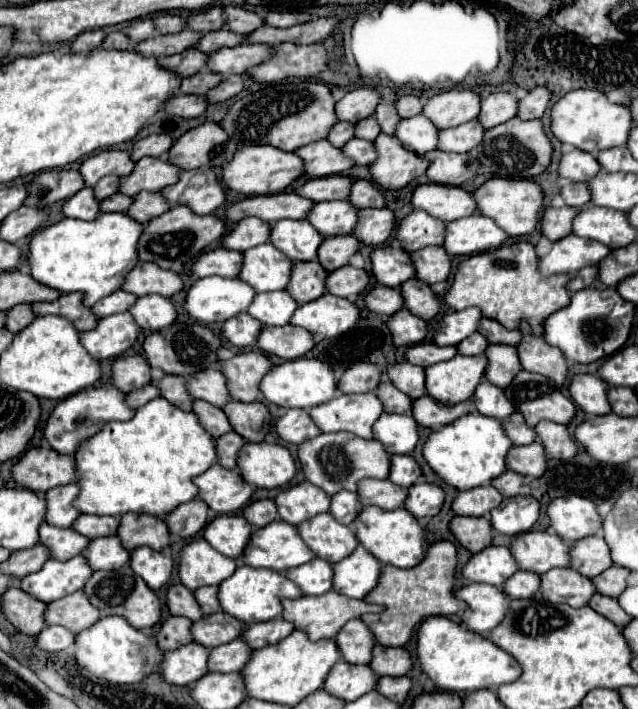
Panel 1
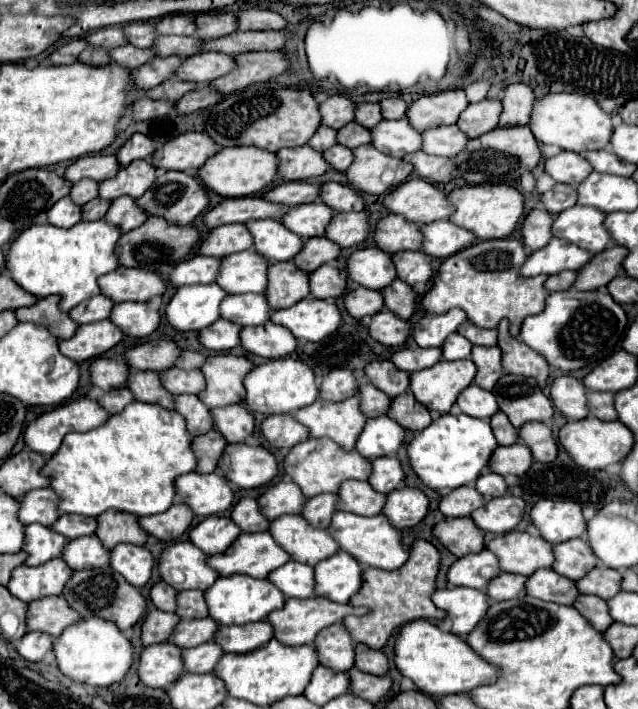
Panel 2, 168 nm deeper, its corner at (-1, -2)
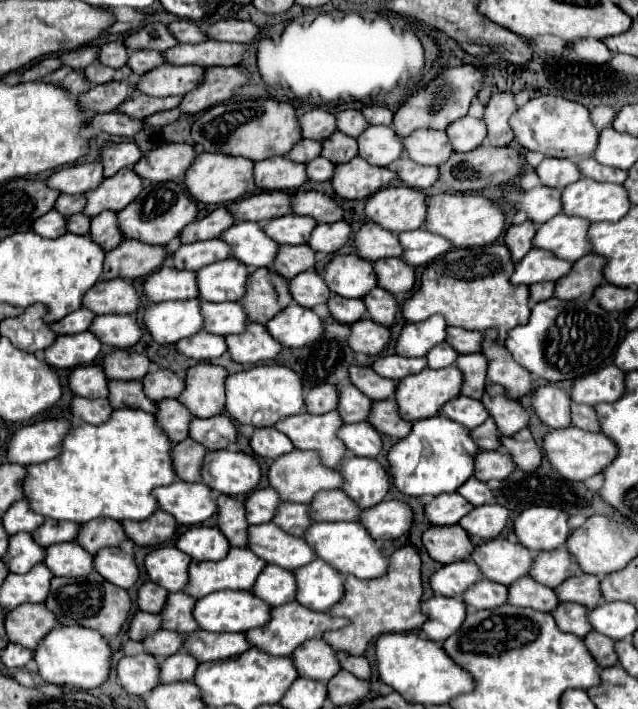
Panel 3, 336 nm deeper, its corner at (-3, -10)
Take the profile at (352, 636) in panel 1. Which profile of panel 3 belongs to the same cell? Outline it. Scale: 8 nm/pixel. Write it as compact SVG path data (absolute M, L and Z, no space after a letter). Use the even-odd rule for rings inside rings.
M313 638L301 644L301 648L297 648L297 652L291 654L291 660L293 664L297 664L299 676L319 682L331 680L341 668L337 664L335 650L321 638Z

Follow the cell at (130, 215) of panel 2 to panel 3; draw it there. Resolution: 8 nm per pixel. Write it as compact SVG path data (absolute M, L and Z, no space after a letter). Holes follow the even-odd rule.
M105 210L105 212L97 214L95 218L91 218L89 238L93 242L97 242L105 252L115 248L123 240L121 230L117 228L117 214L111 210Z

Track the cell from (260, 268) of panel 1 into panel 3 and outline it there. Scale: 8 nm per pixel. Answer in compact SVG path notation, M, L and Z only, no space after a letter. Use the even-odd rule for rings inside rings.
M235 258L207 264L195 272L199 298L207 302L237 302L245 294L247 268Z

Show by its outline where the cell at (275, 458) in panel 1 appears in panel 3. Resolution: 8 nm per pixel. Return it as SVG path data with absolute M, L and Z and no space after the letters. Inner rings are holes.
M215 450L207 452L201 466L201 478L211 490L227 496L239 496L249 494L257 486L261 468L249 454Z

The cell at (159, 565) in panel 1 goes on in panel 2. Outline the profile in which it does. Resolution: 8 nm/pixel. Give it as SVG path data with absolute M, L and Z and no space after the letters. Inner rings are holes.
M117 544L111 550L111 568L123 574L137 588L143 588L151 580L153 566L155 566L155 558L143 546Z

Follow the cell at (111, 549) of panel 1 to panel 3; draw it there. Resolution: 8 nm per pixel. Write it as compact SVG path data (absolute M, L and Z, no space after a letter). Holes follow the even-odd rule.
M75 540L69 544L53 544L45 548L45 566L53 576L79 578L93 570L93 556L85 552Z

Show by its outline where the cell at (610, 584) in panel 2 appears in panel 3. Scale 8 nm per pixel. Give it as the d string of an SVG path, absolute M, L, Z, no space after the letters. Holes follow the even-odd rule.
M593 574L573 576L571 580L565 580L565 584L559 584L557 588L553 588L553 592L557 594L559 602L577 602L589 610L603 600L599 578Z

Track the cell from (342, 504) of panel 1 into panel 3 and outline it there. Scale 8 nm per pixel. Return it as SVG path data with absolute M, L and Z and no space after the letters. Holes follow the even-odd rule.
M283 502L281 508L277 510L277 516L273 518L273 522L293 534L293 536L303 536L305 530L313 524L311 516L309 516L309 506L307 504L295 504L295 502Z

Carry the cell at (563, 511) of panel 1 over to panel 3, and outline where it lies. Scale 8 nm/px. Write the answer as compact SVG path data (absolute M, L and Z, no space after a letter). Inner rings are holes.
M531 506L515 518L513 532L517 534L517 538L513 536L510 539L510 534L503 538L509 542L519 542L531 552L539 552L563 546L571 528L567 524L567 514L563 510L551 506Z

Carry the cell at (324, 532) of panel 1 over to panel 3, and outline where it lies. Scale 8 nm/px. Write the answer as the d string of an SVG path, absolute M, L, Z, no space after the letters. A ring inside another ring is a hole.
M273 522L249 526L247 548L267 564L275 564L285 570L297 570L315 558L313 550L303 538L285 534Z

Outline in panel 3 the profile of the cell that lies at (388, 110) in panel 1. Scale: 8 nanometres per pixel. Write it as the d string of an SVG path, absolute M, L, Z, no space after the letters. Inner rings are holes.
M359 110L337 112L335 120L337 120L337 130L351 136L351 138L357 138L367 128L367 122Z

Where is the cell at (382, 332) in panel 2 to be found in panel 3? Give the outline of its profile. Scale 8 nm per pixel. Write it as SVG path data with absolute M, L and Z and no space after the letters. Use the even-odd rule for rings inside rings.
M361 318L351 324L351 336L347 340L349 348L353 348L355 354L379 354L387 342L389 342L389 328L375 324L369 318Z

